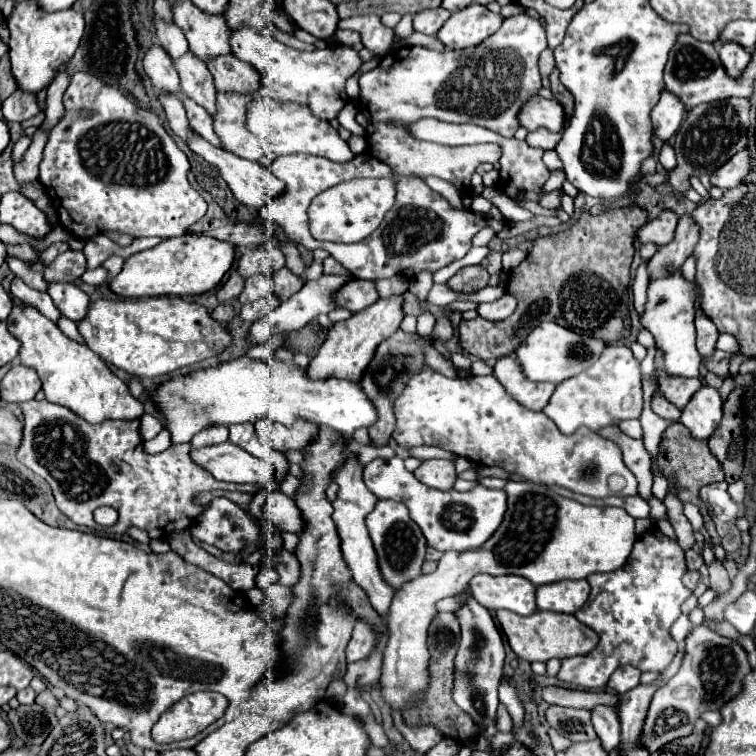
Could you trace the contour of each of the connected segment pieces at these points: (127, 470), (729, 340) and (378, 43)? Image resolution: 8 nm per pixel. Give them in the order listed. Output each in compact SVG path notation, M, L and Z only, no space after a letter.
M46 399L16 403L16 407L20 407L32 423L32 429L24 429L24 441L18 451L20 463L52 487L58 509L78 525L100 529L94 523L92 513L94 509L108 505L118 511L118 523L104 527L108 533L126 533L126 529L134 525L148 531L150 539L168 539L170 535L188 529L196 515L202 513L193 500L195 494L214 489L260 491L256 485L234 487L230 483L220 483L210 473L196 467L188 457L190 442L170 445L156 455L146 453L138 419L88 425L84 419L72 415L70 409Z
M720 333L720 337L718 337L718 349L726 351L726 353L736 353L738 351L738 343L736 343L736 339L732 335Z
M364 15L364 17L348 17L348 19L342 19L338 23L340 29L352 29L352 31L358 31L360 37L362 37L362 43L366 49L374 51L378 57L382 57L390 45L392 45L392 37L394 37L394 31L390 27L384 27L380 23L380 17L378 15Z

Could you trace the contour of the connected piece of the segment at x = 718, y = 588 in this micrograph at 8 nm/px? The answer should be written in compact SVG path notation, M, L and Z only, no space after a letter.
M714 561L714 567L708 567L708 571L710 571L710 589L716 593L716 597L720 597L732 585L728 579L728 573L720 561Z

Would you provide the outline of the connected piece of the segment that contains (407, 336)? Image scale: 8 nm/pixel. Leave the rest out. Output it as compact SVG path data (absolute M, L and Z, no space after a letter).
M398 329L386 341L382 341L378 345L378 351L374 353L370 365L366 367L366 371L360 379L360 387L368 395L368 399L372 401L372 405L376 407L376 413L378 413L378 421L368 427L368 433L374 441L374 445L386 445L390 441L390 435L396 429L396 415L392 411L394 399L400 397L400 393L406 387L406 383L410 381L410 377L416 375L424 367L424 347L426 347L426 341L418 333L406 333L406 331Z

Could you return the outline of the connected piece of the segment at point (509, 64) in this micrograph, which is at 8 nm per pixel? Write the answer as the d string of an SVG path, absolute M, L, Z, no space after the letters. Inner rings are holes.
M518 13L506 17L502 29L478 47L436 51L416 45L384 55L376 69L360 77L360 107L368 117L368 153L386 163L396 177L440 177L452 183L460 195L468 195L474 169L484 161L496 163L500 159L500 145L444 147L416 139L408 125L422 117L434 117L450 123L476 123L504 137L514 137L520 127L518 113L522 105L538 95L538 57L546 47L542 25L526 13ZM520 85L526 89L526 97L520 93Z

